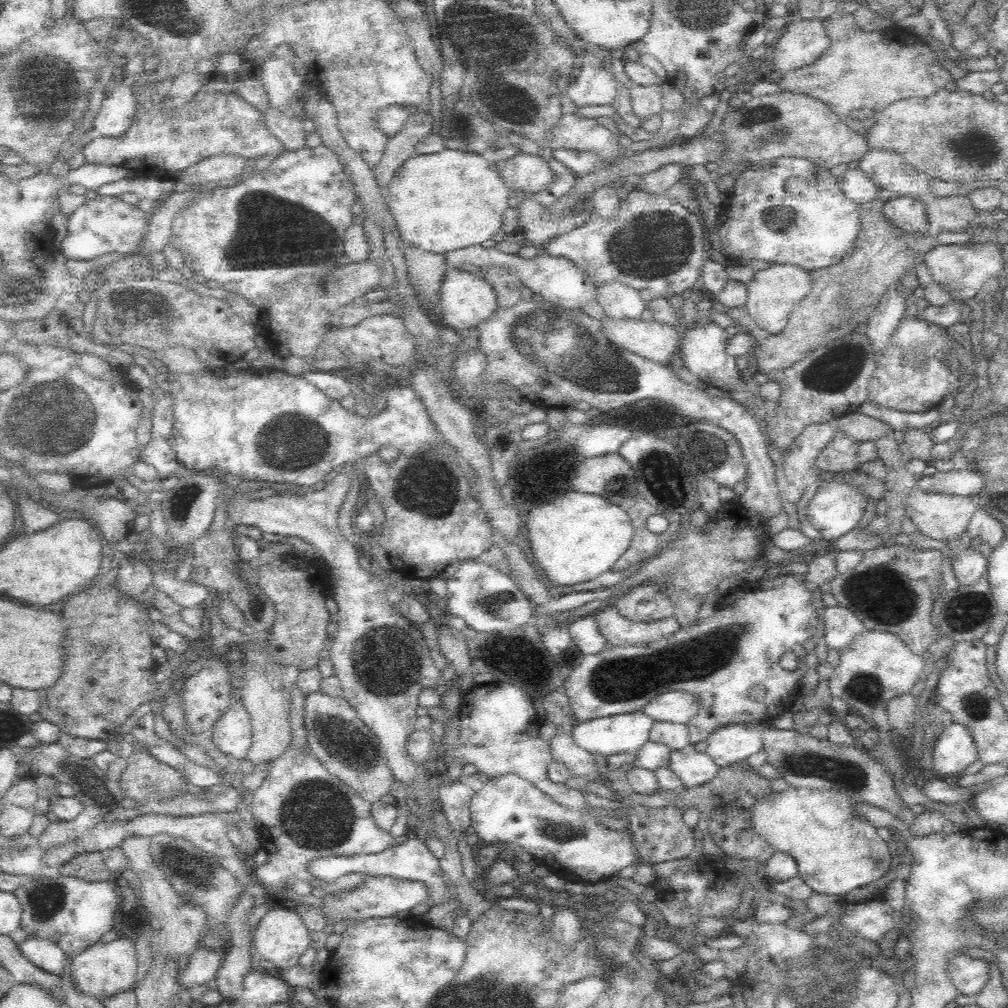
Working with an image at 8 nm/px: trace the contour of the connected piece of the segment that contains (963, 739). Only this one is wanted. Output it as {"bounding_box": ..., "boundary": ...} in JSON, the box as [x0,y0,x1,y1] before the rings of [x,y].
{"bounding_box":[932,723,979,776],"boundary":[[[944,723],[943,731],[934,743],[932,770],[936,774],[957,776],[979,760],[974,737],[964,725]]]}

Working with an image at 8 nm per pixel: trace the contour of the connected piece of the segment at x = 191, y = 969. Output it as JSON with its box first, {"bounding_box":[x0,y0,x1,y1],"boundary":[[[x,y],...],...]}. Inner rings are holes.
{"bounding_box":[179,945,223,990],"boundary":[[[200,945],[188,959],[190,962],[186,968],[180,969],[179,972],[180,985],[183,990],[188,990],[196,984],[207,986],[211,980],[215,980],[222,965],[223,955],[220,951]]]}

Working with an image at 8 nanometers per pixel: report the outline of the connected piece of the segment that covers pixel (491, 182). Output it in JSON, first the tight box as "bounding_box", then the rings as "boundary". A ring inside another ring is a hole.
{"bounding_box":[388,148,511,256],"boundary":[[[445,148],[436,154],[414,154],[408,158],[388,184],[388,204],[401,239],[416,249],[444,256],[447,252],[481,245],[492,239],[502,226],[502,215],[509,207],[511,192],[500,175],[498,162],[490,162],[478,153]]]}

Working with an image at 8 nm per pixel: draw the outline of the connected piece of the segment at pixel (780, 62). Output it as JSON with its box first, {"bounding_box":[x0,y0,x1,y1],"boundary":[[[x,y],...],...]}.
{"bounding_box":[773,17,829,74],"boundary":[[[817,17],[812,20],[789,20],[785,33],[775,44],[773,69],[786,74],[790,70],[812,64],[824,54],[829,44],[826,27]]]}

